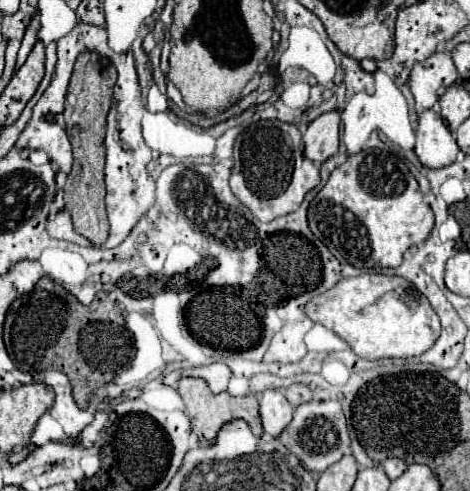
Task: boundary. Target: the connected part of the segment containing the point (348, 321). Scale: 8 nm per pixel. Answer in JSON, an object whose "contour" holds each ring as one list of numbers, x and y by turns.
{"contour":[[377,272,339,280,333,288,307,302,305,314,342,339,343,348,353,351,361,365,365,365,365,358,421,356,441,332,439,316,409,280]]}

